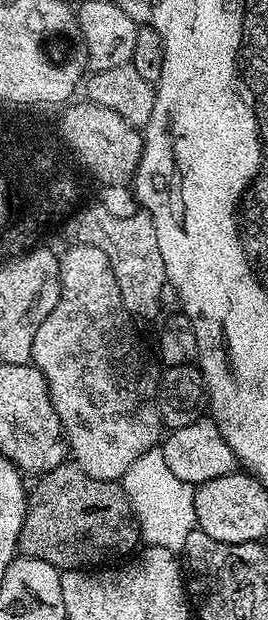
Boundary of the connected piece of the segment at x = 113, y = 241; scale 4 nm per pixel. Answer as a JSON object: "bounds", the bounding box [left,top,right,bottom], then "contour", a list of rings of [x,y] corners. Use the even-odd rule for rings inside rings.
{"bounds":[73,208,168,317],"contour":[[[86,208],[73,217],[77,243],[96,246],[108,254],[124,306],[135,317],[154,316],[160,312],[160,294],[167,291],[168,281],[164,270],[164,254],[160,254],[160,242],[150,213],[137,210],[131,216],[117,216],[106,208]]]}

